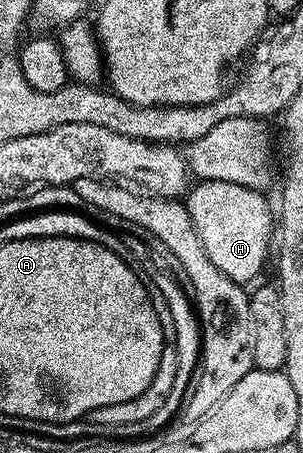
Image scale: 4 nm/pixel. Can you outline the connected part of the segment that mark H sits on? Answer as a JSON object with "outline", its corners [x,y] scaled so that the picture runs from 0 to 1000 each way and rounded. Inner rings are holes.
{"outline":[[[663,397],[644,408],[617,424],[607,461],[634,479],[686,572],[772,625],[822,627],[861,598],[904,528],[904,466],[875,439],[881,433],[746,400]]]}

